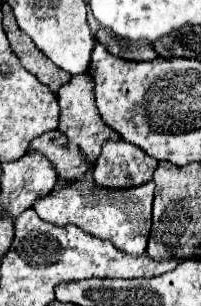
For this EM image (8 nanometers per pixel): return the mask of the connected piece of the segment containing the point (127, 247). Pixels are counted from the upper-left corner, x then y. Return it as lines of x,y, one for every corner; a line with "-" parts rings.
74,180
74,184
62,188
60,192
50,192
46,198
36,200
34,210
44,222
50,222
54,226
74,224
100,240
110,240
120,252
138,256
146,252
152,218
152,194
154,182
142,184
138,188
108,190
98,188
94,180

